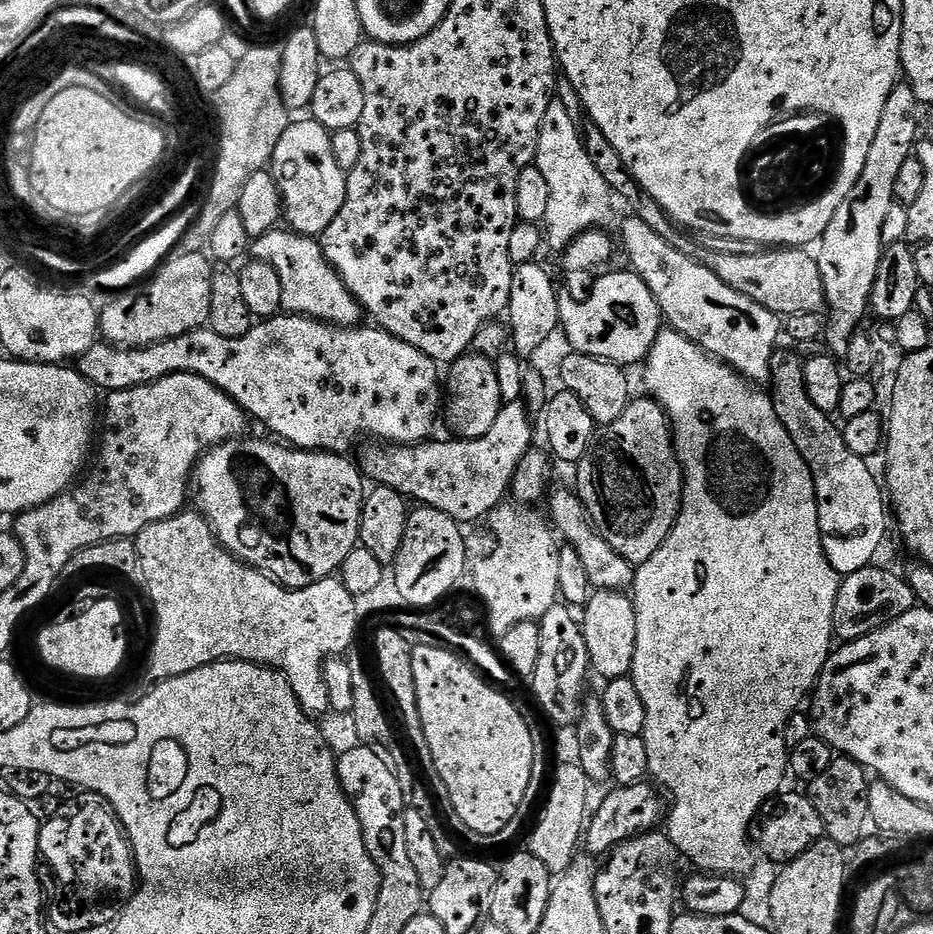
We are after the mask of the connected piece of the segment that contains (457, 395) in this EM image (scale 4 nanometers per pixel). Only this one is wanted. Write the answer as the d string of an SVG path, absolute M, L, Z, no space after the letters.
M475 352L449 365L444 384L444 419L455 439L477 440L494 426L504 405L502 384L495 367L493 361Z

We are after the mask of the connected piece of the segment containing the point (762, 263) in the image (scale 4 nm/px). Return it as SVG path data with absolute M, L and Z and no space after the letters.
M590 124L587 127L584 130L584 145L587 146L587 154L598 172L602 174L602 178L612 188L613 193L626 196L632 206L633 215L642 219L646 226L651 227L670 246L705 265L714 274L718 274L718 278L726 286L730 286L740 294L745 294L752 301L758 302L760 306L766 306L768 310L781 318L800 313L819 315L827 307L821 270L818 268L815 257L809 251L802 248L774 248L759 251L762 252L760 254L758 252L742 255L718 254L717 251L710 251L697 241L692 242L687 237L689 235L668 218L662 208L658 206L658 202L654 201L650 194L641 190L637 181L629 174L621 156L596 125Z

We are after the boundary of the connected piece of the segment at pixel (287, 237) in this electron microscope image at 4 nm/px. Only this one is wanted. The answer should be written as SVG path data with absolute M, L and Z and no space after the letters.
M284 226L271 228L266 234L255 237L250 245L250 256L254 260L264 260L274 270L278 270L278 279L282 281L282 309L294 316L308 316L311 320L322 320L341 328L351 328L361 323L362 309L360 303L350 294L342 278L326 257L321 241L314 236L301 236L300 233Z

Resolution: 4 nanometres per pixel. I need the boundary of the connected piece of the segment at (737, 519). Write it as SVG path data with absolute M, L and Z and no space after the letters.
M662 330L658 334L658 338L654 342L654 346L648 351L648 359L643 361L642 369L644 368L644 384L648 387L647 395L651 399L659 402L664 407L664 413L668 415L668 422L672 425L672 438L676 446L676 456L680 460L680 468L684 471L684 501L680 507L680 513L676 519L675 526L670 530L670 534L666 538L666 542L662 542L662 546L658 550L658 554L654 554L654 558L650 558L644 564L639 565L636 569L636 577L630 589L632 597L632 605L636 611L636 625L638 626L638 638L636 639L636 649L634 650L634 662L632 663L631 677L634 686L638 686L638 694L642 697L642 702L646 705L646 726L644 727L644 741L646 742L646 758L648 759L648 776L667 795L672 795L670 811L666 816L666 834L672 839L672 845L676 848L677 853L681 857L684 856L692 864L697 864L696 868L701 873L709 874L740 874L749 867L750 859L748 860L748 848L750 849L750 829L752 821L756 819L761 808L769 803L781 791L780 783L784 780L784 772L789 771L788 754L789 749L786 746L786 722L790 722L790 718L801 707L800 704L805 703L806 697L815 689L816 681L820 678L820 671L824 668L824 663L829 658L830 653L834 648L834 633L832 630L832 619L834 618L834 602L838 598L838 590L842 577L834 570L834 566L830 566L830 562L824 553L822 546L822 533L818 526L818 502L816 501L816 491L814 490L814 478L810 474L810 470L806 466L806 462L802 458L802 454L798 454L798 446L794 446L794 442L790 438L790 434L786 434L786 426L782 426L782 422L778 418L778 414L772 405L772 397L767 391L759 392L757 385L753 381L747 380L744 376L740 376L734 369L729 368L721 360L716 360L707 352L702 351L694 342L690 342L690 338L686 338L681 332L671 330Z

